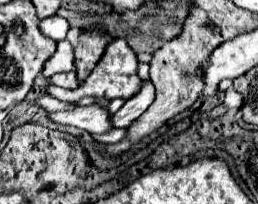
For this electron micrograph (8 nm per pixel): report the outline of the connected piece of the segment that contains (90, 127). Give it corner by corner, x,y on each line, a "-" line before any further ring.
91,105
91,107
75,107
71,111
63,113
49,113
49,119
61,123
61,125
73,125
89,133
107,133
113,129
113,123
109,121
111,113
105,107

